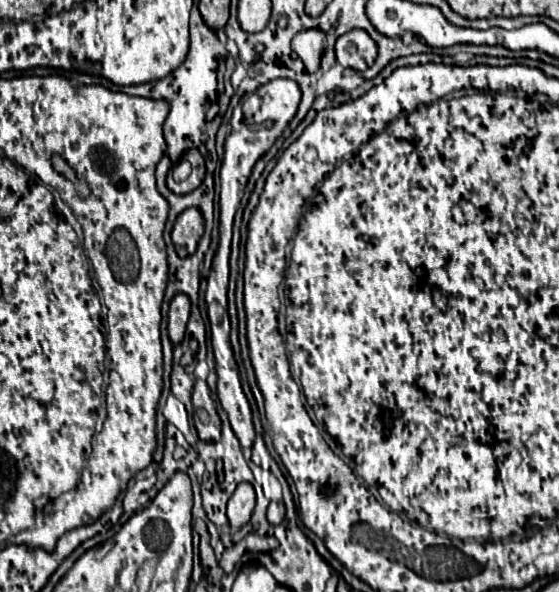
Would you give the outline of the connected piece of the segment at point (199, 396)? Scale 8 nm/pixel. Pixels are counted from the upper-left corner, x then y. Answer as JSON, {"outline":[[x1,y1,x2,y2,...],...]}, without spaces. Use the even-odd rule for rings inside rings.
{"outline":[[197,381,193,389,193,421,201,441,219,441,221,439,221,419,217,415,217,405,211,399,211,391,205,381]]}

